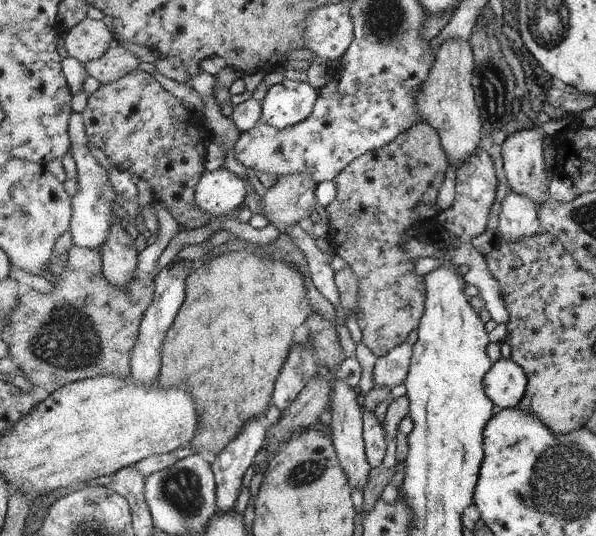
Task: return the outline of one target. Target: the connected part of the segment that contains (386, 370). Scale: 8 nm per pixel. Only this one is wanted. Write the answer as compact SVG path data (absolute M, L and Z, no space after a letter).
M403 342L395 346L386 356L379 357L373 370L375 385L393 389L405 383L412 358L412 346Z

